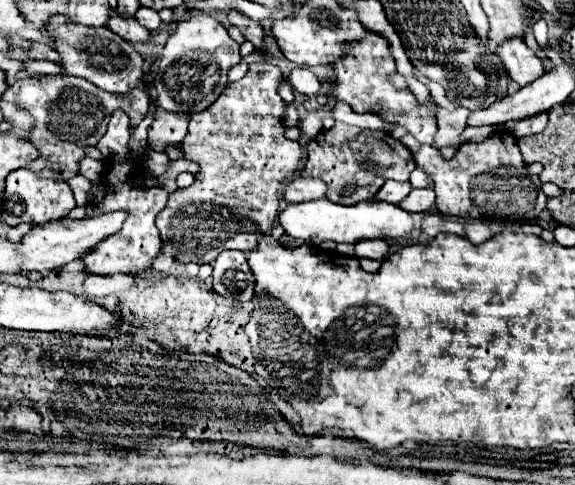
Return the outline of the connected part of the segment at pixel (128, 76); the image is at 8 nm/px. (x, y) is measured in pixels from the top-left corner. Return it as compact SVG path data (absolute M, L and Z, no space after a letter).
M56 17L56 21L52 21L48 37L54 41L52 47L62 55L60 63L66 73L82 77L110 93L128 93L130 89L148 91L148 83L144 81L146 73L142 55L132 47L132 43L124 41L108 27L68 25L64 17Z

